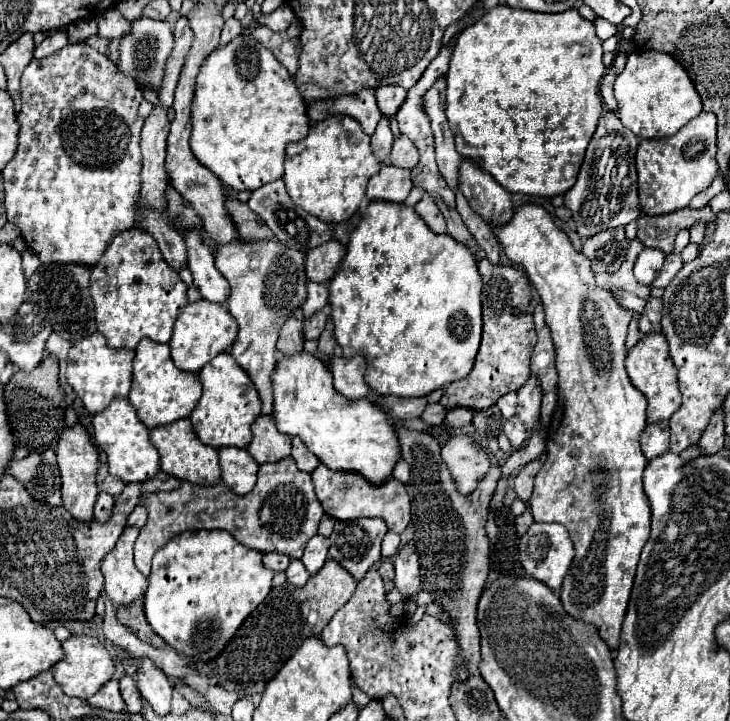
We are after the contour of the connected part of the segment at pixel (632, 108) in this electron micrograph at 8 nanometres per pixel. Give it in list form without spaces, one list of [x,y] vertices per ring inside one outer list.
[[[635,51],[629,55],[623,73],[615,81],[619,119],[639,139],[663,139],[675,135],[687,121],[703,111],[701,99],[685,69],[667,53]]]

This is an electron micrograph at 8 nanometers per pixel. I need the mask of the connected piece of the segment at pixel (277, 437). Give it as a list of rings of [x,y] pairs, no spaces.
[[[259,415],[253,421],[251,431],[253,431],[253,439],[251,439],[247,451],[253,455],[253,459],[257,459],[257,463],[279,461],[281,457],[289,455],[291,437],[277,431],[271,415]]]

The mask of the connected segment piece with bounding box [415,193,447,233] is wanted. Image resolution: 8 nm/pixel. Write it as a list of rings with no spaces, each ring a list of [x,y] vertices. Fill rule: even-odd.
[[[425,193],[423,199],[415,205],[415,211],[421,215],[421,219],[429,225],[431,231],[435,231],[435,233],[445,233],[445,227],[447,227],[447,225],[445,225],[445,217],[441,215],[435,199],[433,199],[429,193]]]

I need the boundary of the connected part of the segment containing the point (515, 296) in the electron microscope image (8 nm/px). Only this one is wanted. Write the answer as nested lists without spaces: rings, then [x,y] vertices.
[[[487,259],[479,261],[479,275],[483,277],[483,335],[481,335],[481,347],[475,357],[475,365],[471,373],[461,379],[447,385],[447,393],[441,397],[441,405],[445,409],[453,407],[467,407],[473,411],[491,407],[497,403],[497,399],[509,391],[517,391],[527,379],[529,379],[529,357],[537,343],[535,335],[535,323],[533,315],[527,311],[531,307],[531,289],[529,279],[525,277],[525,271],[513,267],[513,265],[491,265]]]

